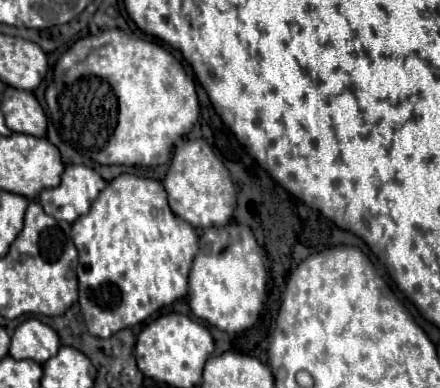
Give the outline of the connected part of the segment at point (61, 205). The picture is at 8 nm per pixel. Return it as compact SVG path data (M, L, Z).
M68 165L64 169L62 183L40 193L40 205L48 215L74 223L80 215L88 213L90 205L104 187L106 181L92 167Z

